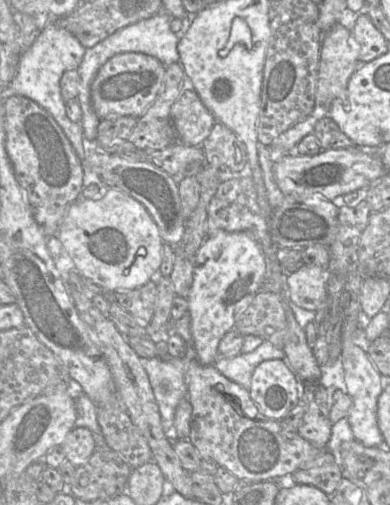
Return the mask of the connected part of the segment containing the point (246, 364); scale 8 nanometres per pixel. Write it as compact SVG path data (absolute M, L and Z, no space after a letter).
M264 340L252 352L241 353L232 358L218 358L214 366L226 378L249 390L255 368L261 362L272 359L286 362L284 351Z

